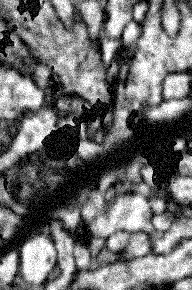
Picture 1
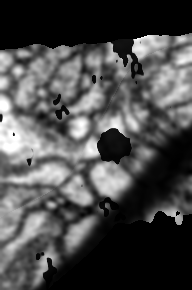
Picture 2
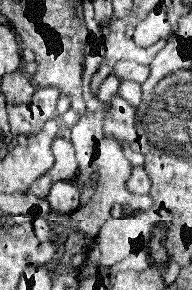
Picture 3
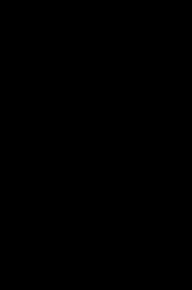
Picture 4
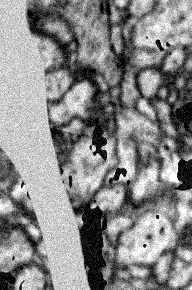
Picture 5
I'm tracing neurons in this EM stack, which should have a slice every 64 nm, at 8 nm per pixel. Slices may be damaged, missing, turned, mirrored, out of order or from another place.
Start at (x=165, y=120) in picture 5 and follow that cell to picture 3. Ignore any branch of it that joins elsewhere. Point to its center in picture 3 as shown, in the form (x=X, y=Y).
(x=122, y=123)

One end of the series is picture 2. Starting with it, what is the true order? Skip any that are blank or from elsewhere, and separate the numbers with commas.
2, 1, 5, 3

